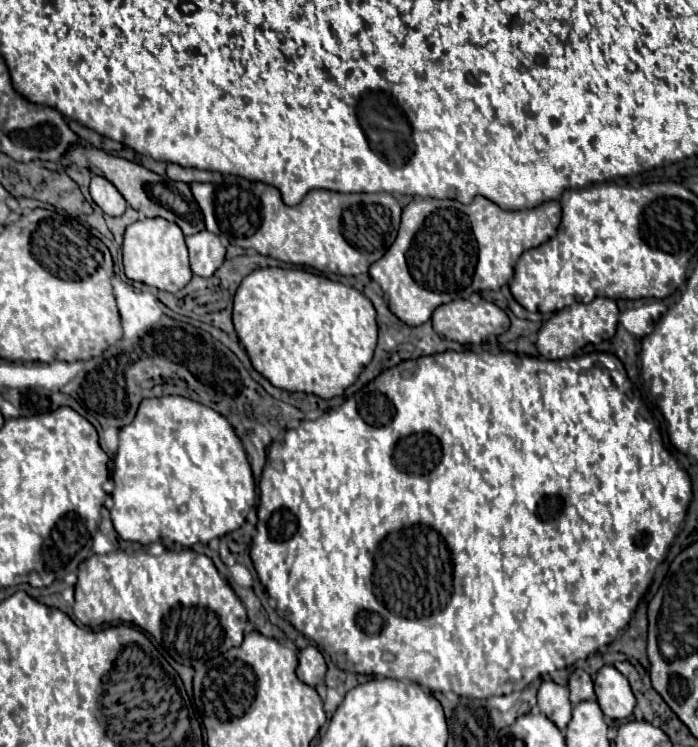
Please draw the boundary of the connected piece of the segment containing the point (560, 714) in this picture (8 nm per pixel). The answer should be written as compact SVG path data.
M542 682L538 688L538 706L560 730L566 730L572 718L572 706L568 700L568 688L556 682Z

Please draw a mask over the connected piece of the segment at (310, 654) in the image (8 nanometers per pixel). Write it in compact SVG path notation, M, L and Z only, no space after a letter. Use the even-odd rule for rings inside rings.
M306 646L304 650L300 650L296 674L302 682L306 682L310 686L316 686L318 682L324 680L326 662L324 662L322 652L316 646Z

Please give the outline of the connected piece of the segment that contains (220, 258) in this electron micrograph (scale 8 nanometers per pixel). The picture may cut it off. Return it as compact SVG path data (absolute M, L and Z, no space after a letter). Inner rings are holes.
M208 230L188 236L186 246L190 252L190 268L196 276L210 278L224 262L226 248L222 246L220 238Z

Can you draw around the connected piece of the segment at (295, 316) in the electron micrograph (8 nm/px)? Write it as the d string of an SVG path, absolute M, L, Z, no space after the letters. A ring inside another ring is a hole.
M258 268L250 272L234 296L234 328L254 368L274 386L290 392L308 392L320 398L340 396L352 386L376 348L376 310L352 286L298 268Z

